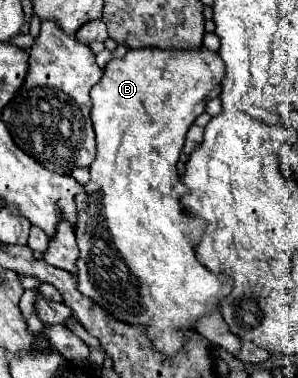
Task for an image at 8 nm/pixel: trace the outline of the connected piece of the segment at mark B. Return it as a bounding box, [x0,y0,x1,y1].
[75,48,231,358]

